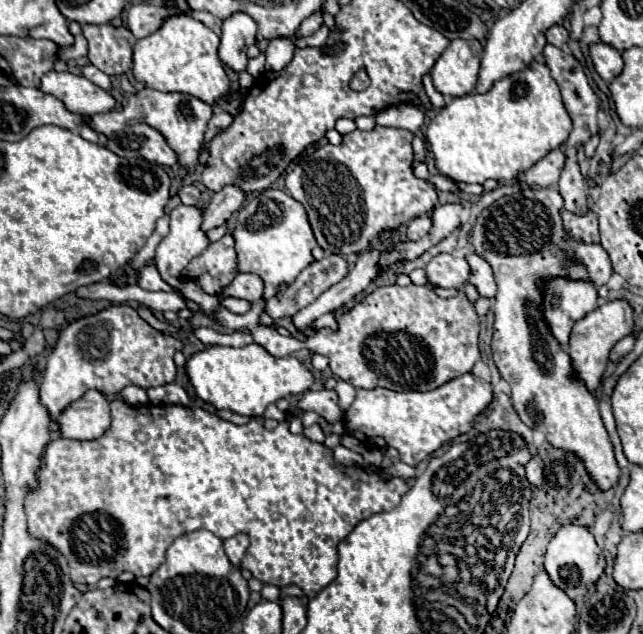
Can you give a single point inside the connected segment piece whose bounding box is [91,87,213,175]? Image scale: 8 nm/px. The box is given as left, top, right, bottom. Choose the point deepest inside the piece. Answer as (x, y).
(181, 119)

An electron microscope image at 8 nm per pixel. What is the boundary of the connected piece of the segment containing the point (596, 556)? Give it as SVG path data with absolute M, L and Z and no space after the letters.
M565 525L557 531L557 535L551 539L545 555L545 571L555 587L565 591L571 599L577 599L589 591L591 585L597 583L605 569L605 557L601 555L601 549L597 547L593 535L589 529L579 525Z

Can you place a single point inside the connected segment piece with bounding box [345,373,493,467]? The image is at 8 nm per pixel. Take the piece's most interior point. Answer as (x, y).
(416, 424)

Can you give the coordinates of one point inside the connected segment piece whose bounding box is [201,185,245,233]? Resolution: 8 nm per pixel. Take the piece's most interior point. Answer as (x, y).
(223, 204)

